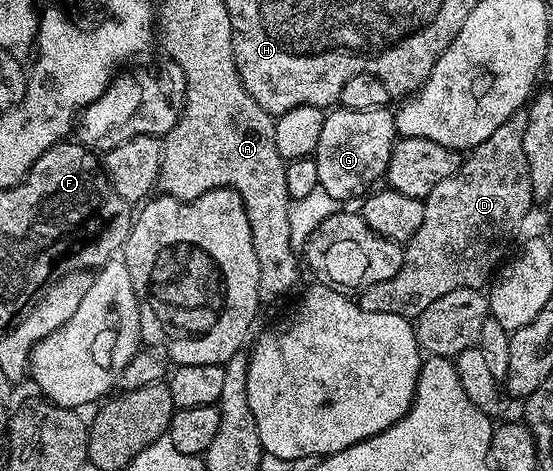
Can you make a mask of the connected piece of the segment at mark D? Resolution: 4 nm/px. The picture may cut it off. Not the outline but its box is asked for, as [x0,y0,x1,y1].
[357,110,536,321]

